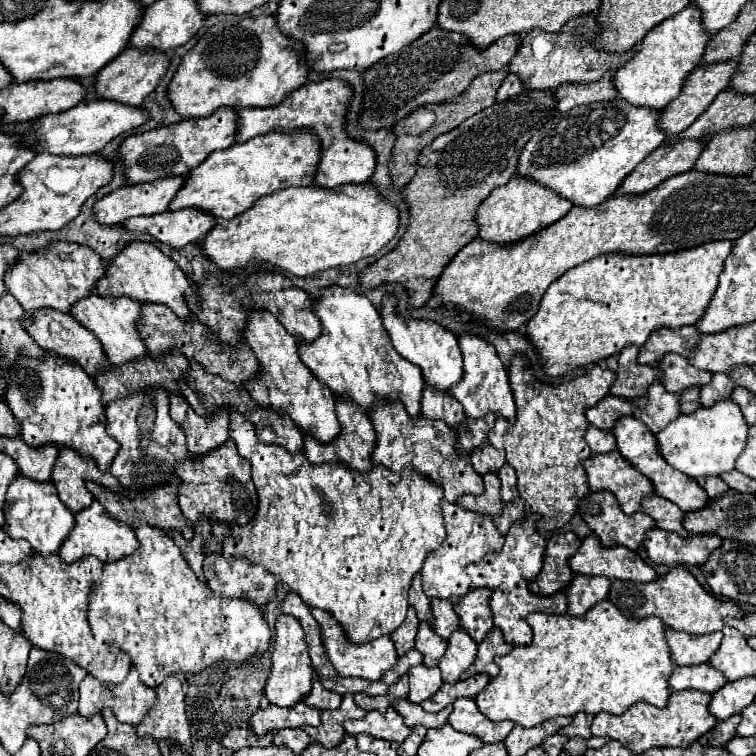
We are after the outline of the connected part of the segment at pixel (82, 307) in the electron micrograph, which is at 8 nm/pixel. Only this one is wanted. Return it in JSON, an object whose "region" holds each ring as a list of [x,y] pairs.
{"region":[[[90,293],[88,297],[80,299],[78,303],[70,307],[70,315],[96,335],[110,363],[126,363],[128,359],[140,359],[148,353],[136,329],[136,321],[140,319],[140,303],[136,303],[134,299],[126,299],[124,295],[122,297],[102,297],[98,293]]]}

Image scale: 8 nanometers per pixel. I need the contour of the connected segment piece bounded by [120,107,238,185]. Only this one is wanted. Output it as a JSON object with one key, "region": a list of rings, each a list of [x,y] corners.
{"region":[[[220,107],[212,117],[206,119],[186,119],[180,123],[164,125],[148,133],[130,135],[124,139],[120,153],[126,163],[126,179],[128,183],[152,183],[162,177],[186,175],[194,167],[198,167],[212,151],[228,149],[236,143],[238,131],[238,115],[232,107]]]}

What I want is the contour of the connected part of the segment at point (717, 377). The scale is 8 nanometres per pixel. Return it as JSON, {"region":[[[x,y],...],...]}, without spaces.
{"region":[[[714,373],[712,381],[708,385],[700,387],[700,403],[704,407],[710,407],[712,403],[716,403],[716,399],[724,399],[730,397],[732,389],[736,387],[736,383],[732,381],[730,375],[722,375],[722,373]]]}

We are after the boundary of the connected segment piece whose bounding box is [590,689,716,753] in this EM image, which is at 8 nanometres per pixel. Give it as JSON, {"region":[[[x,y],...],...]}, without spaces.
{"region":[[[694,689],[674,691],[668,697],[664,709],[658,709],[650,703],[636,703],[628,707],[622,715],[608,715],[608,713],[596,715],[590,729],[594,737],[616,739],[634,753],[642,753],[652,747],[688,747],[700,735],[704,735],[704,731],[710,731],[716,725],[716,717],[708,713],[708,699],[710,695]]]}

